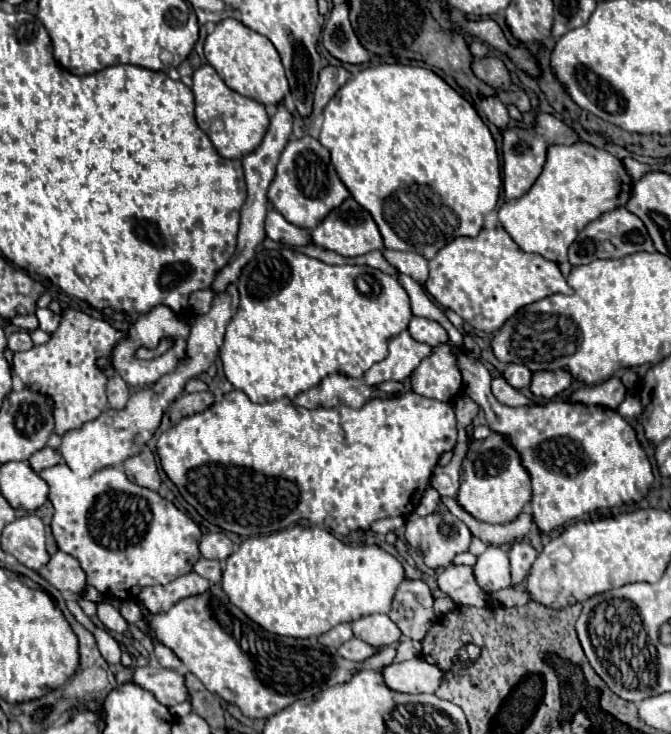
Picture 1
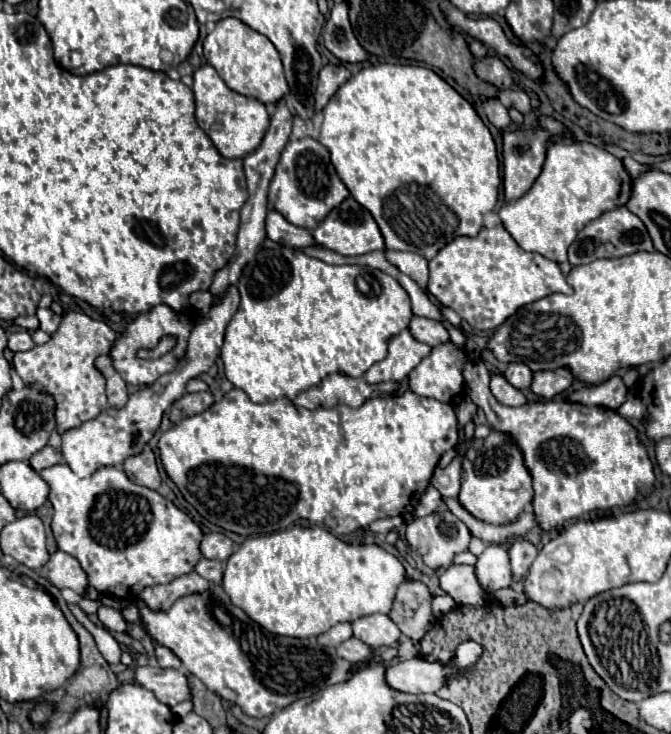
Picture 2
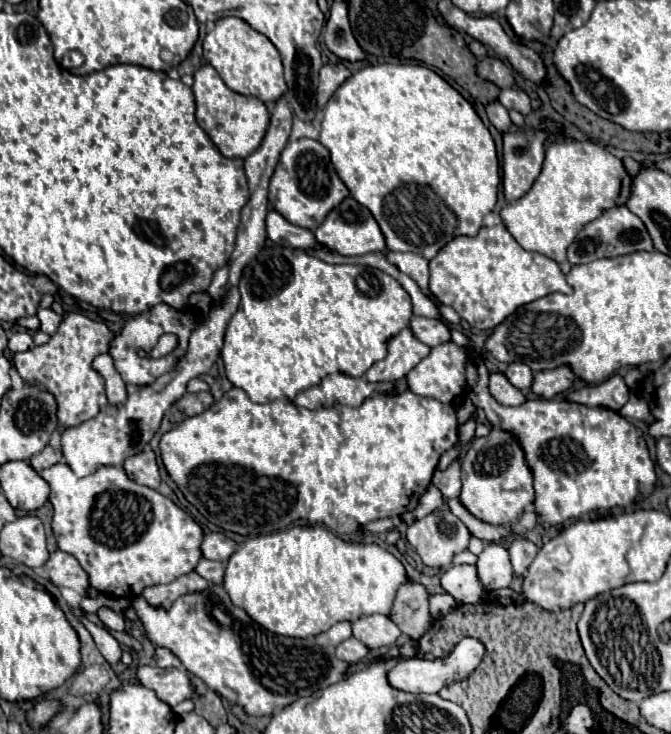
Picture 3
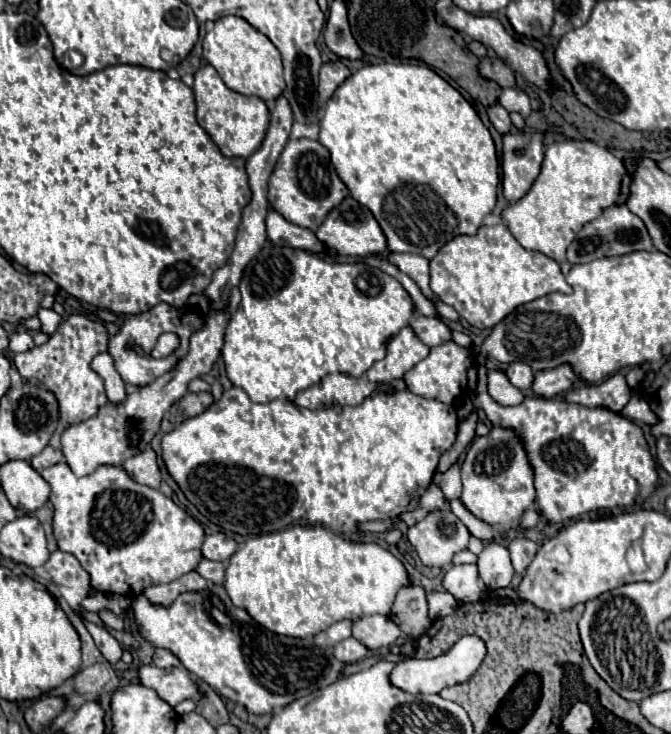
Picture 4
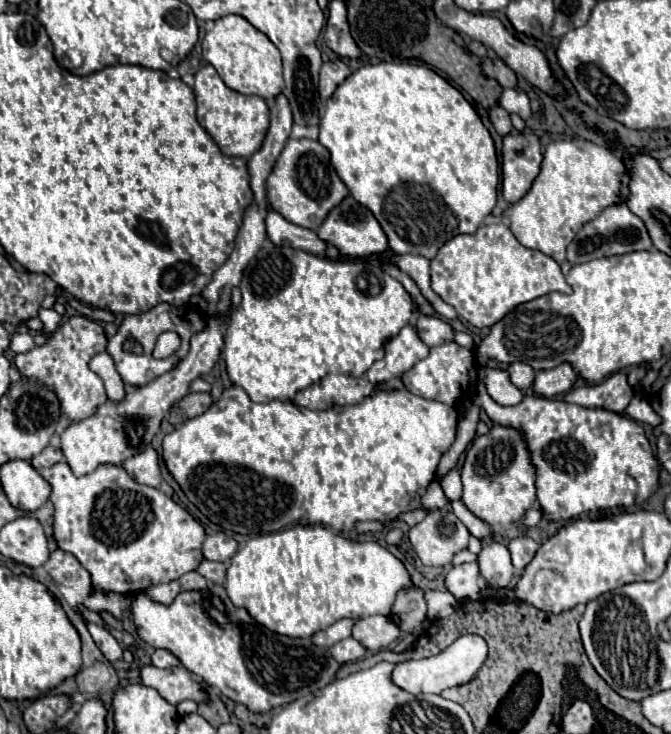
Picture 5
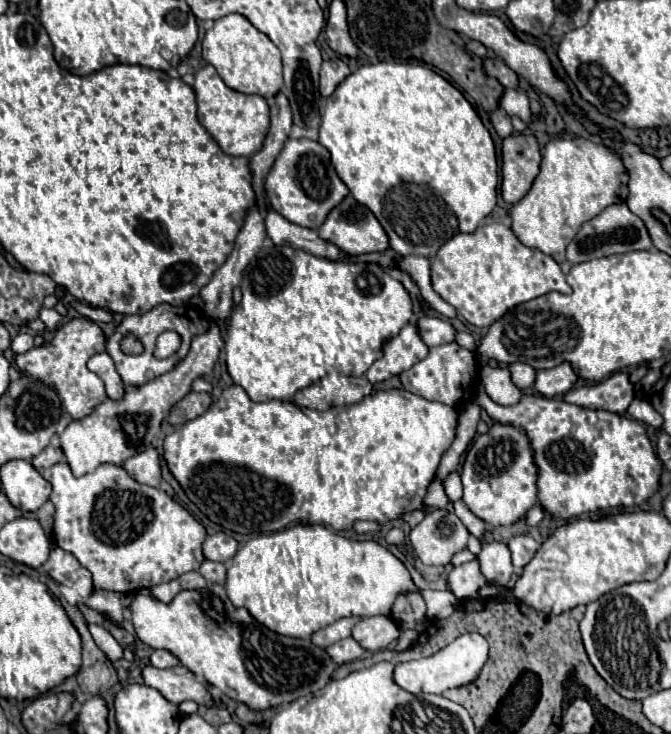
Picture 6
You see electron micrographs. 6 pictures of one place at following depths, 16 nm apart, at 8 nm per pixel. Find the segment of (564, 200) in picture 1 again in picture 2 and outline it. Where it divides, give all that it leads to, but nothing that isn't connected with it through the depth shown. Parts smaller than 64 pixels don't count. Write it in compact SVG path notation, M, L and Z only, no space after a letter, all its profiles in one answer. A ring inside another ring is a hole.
M554 142L546 150L542 174L534 186L518 200L500 210L500 220L512 238L526 250L538 252L554 262L566 262L566 250L588 222L596 220L608 208L628 202L632 178L622 160L590 142Z

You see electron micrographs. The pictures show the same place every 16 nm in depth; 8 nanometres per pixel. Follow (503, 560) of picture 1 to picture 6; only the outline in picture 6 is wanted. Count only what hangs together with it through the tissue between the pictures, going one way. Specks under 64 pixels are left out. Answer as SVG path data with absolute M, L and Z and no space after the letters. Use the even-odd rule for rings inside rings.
M498 540L488 542L478 554L478 560L480 560L480 570L488 582L504 584L504 586L510 582L514 574L514 566L510 558L510 548L504 542Z

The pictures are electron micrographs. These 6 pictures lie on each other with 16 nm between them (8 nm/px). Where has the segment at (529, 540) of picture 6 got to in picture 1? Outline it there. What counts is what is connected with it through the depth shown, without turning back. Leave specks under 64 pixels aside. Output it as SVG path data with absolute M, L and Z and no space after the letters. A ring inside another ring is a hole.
M522 540L522 542L514 542L508 554L510 554L510 564L512 564L512 582L518 584L526 578L526 574L528 574L532 562L536 560L538 552L534 550L532 544Z

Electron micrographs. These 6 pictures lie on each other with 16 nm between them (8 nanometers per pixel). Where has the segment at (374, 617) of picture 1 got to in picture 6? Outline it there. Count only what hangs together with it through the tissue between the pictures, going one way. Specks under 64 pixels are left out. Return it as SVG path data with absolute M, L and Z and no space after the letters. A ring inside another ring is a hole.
M370 616L362 618L352 628L352 638L366 650L366 652L378 652L382 648L388 648L394 644L400 636L400 628L394 620L386 616Z

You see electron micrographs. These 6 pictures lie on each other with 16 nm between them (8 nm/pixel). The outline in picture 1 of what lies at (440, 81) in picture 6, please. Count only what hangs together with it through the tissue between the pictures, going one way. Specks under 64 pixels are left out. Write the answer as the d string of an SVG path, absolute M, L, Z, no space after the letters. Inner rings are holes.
M378 64L360 70L326 104L318 140L330 150L332 164L352 198L376 220L390 250L410 250L432 260L454 238L478 236L484 216L498 202L500 162L488 126L468 100L428 68Z

